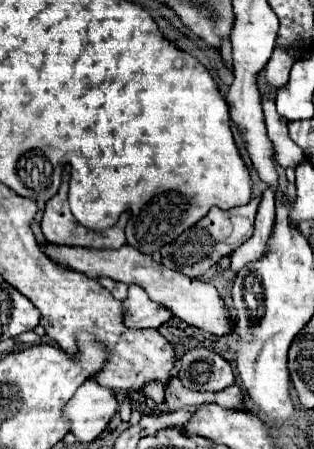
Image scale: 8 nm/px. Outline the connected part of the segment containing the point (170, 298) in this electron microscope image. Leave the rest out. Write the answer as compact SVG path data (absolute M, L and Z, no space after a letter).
M47 243L47 245L41 245L41 249L57 265L61 265L65 269L73 269L77 273L83 273L89 279L109 277L115 281L123 281L127 285L143 287L153 301L171 309L175 317L179 317L179 319L187 321L189 325L199 327L211 335L223 337L233 331L231 313L211 283L203 283L201 279L189 279L177 271L171 271L171 269L163 267L161 263L153 261L149 255L137 251L131 245L123 245L119 249L85 249L85 247L57 247L57 245Z

